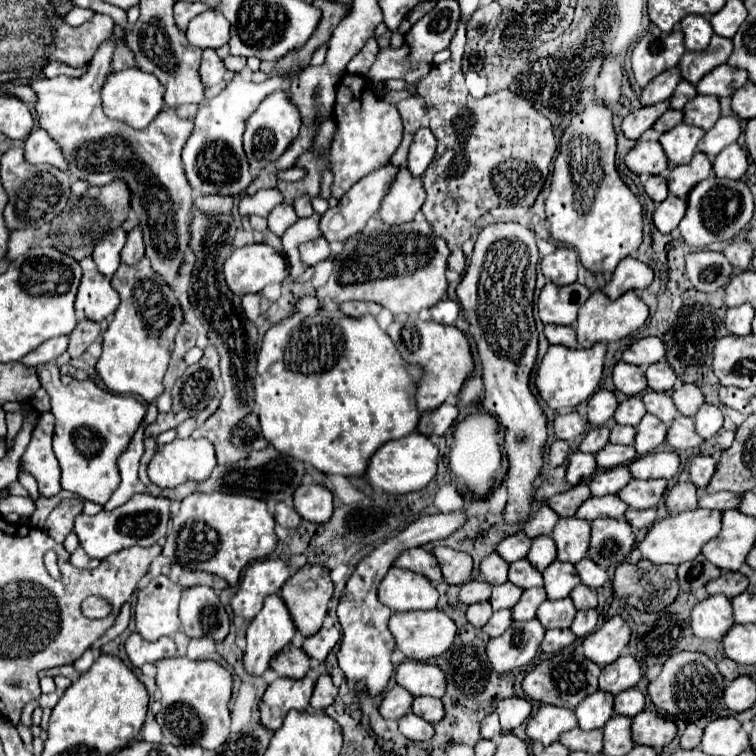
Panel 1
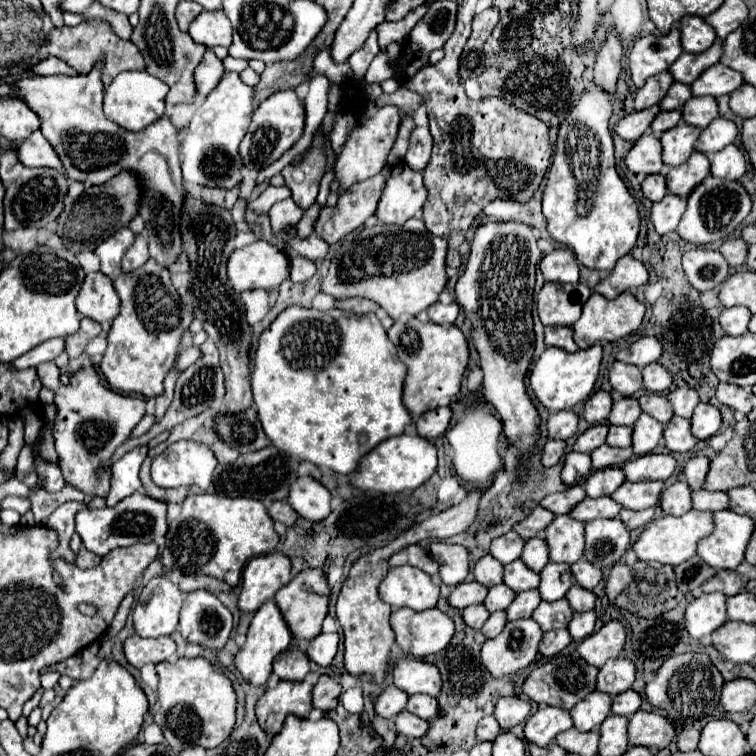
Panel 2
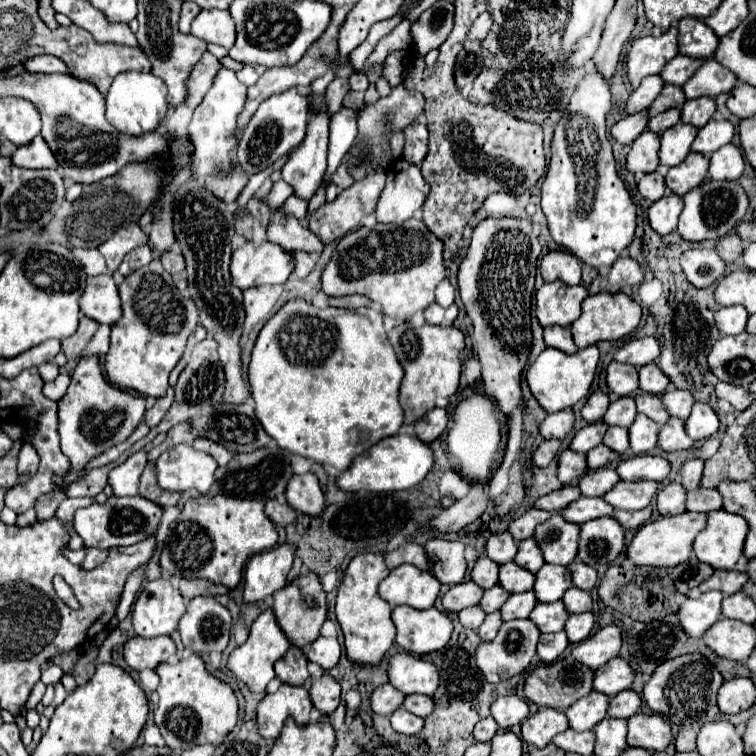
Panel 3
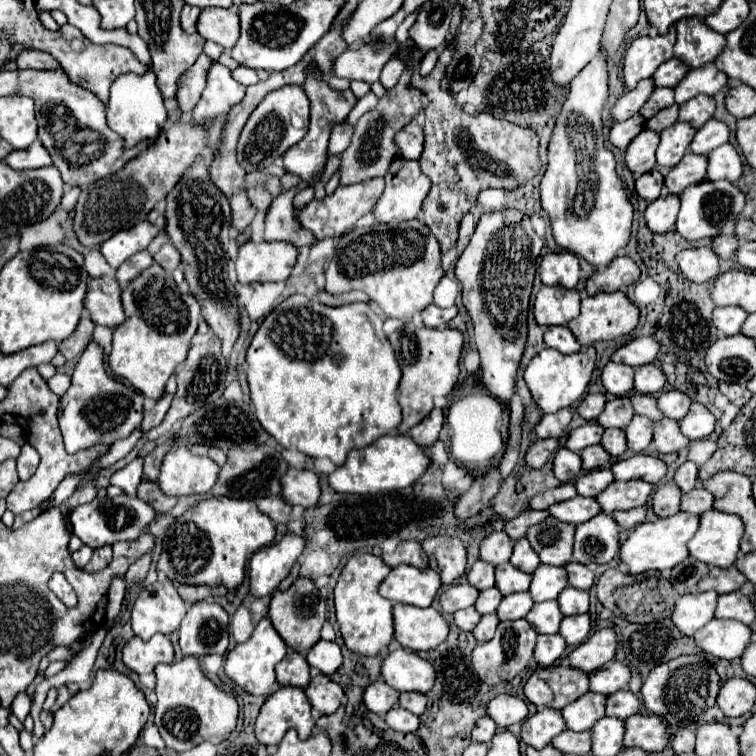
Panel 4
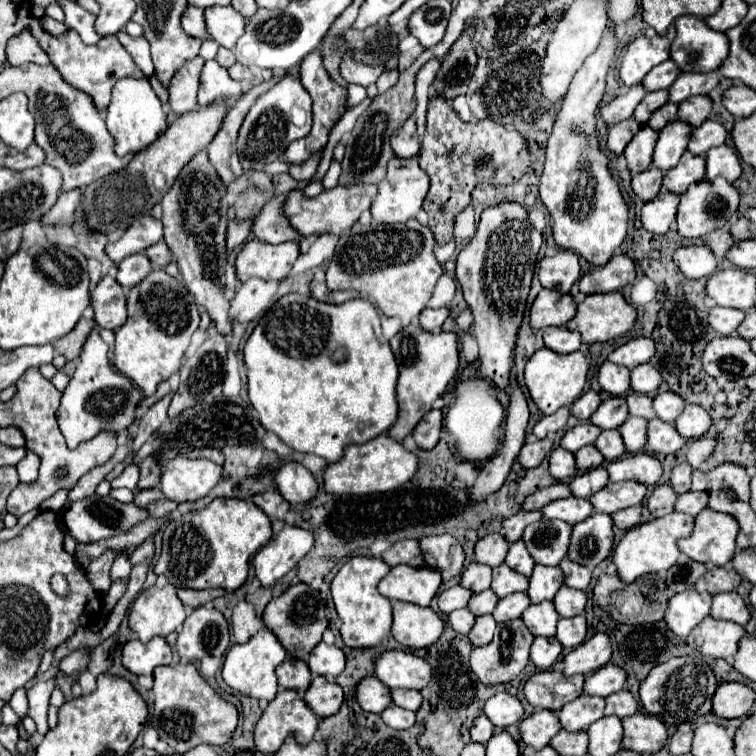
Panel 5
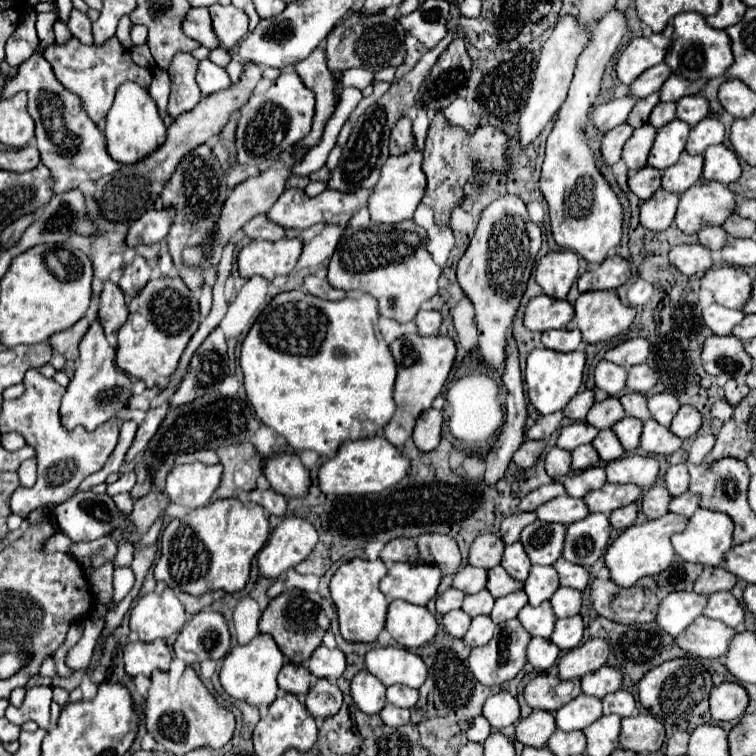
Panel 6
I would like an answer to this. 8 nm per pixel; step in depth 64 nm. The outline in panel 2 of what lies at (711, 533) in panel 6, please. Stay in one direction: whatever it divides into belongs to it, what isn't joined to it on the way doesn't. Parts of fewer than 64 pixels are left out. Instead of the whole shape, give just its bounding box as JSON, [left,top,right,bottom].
[698,510,752,570]

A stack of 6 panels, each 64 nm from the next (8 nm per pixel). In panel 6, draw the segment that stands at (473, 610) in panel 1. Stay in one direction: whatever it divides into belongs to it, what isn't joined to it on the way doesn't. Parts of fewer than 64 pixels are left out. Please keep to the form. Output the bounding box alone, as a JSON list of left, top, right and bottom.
[442,610,470,638]

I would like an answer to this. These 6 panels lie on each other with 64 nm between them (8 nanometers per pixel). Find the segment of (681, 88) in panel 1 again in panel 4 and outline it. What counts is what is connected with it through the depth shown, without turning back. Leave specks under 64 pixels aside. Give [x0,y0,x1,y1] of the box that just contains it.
[640,88,674,120]

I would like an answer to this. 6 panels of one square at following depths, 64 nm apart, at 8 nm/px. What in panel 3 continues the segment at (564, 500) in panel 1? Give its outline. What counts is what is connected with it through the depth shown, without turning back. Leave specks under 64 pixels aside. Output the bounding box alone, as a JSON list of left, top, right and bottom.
[534,484,580,512]

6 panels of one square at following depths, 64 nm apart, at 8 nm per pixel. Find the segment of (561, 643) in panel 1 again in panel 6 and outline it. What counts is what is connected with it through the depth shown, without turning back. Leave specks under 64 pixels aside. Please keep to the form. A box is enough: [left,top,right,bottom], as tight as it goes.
[526,638,560,670]

